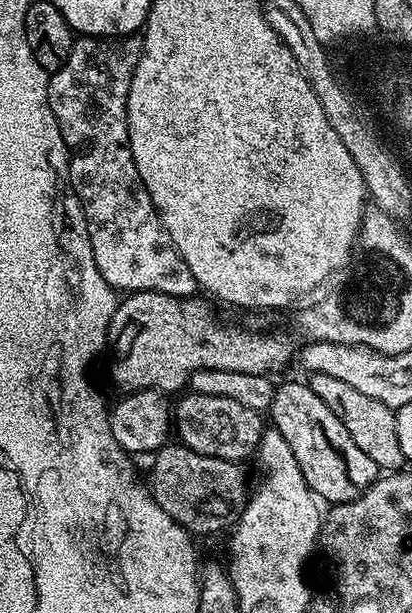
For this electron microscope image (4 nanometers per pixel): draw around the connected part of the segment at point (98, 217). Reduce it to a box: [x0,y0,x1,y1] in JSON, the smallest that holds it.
[47,34,200,299]

